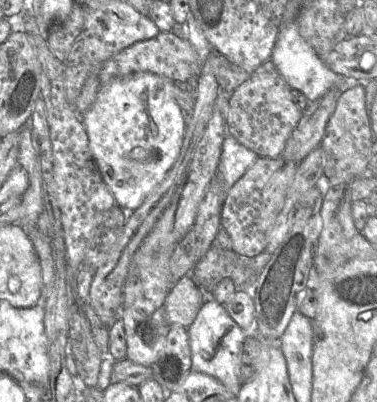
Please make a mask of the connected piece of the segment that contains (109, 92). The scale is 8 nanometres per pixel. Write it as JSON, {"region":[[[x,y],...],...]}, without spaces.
{"region":[[[149,72],[114,78],[99,89],[92,106],[81,116],[89,148],[116,204],[134,211],[165,178],[175,164],[186,129],[185,113],[174,96],[174,81]]]}

